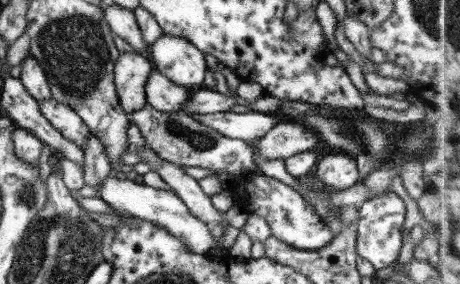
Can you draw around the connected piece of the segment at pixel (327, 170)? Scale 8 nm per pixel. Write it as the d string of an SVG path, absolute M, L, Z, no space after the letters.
M346 153L326 155L318 162L314 174L320 182L341 191L359 182L359 170L354 157Z

